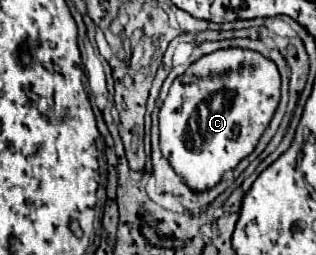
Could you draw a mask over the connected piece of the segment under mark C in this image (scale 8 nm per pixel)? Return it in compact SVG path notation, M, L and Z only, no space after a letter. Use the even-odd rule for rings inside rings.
M223 48L205 54L175 78L163 100L159 112L161 152L191 188L207 190L255 150L275 114L279 96L279 70L261 52Z

